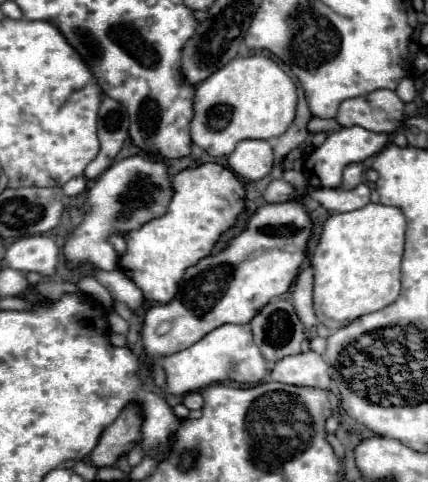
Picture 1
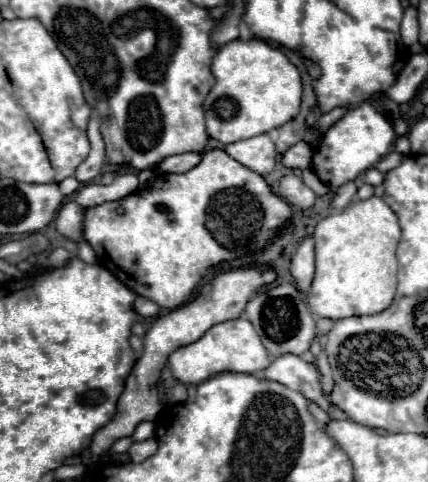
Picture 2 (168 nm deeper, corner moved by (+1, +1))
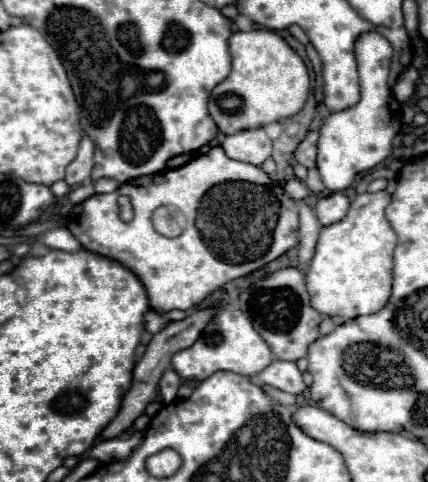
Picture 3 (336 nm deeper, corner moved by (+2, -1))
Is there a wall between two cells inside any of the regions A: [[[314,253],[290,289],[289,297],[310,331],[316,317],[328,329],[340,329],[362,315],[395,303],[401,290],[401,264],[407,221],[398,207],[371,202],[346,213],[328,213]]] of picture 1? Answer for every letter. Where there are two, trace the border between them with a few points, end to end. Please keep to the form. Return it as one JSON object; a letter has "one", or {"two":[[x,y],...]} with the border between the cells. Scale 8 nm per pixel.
{"A":{"two":[[307,263],[312,269],[312,305],[316,316]]}}

